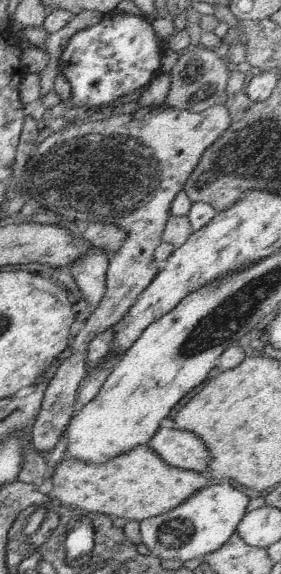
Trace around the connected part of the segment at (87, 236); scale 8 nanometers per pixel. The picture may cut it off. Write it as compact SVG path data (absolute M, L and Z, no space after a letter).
M104 222L89 223L85 232L82 232L83 241L98 252L118 256L118 252L124 246L127 238L126 230L114 224Z

